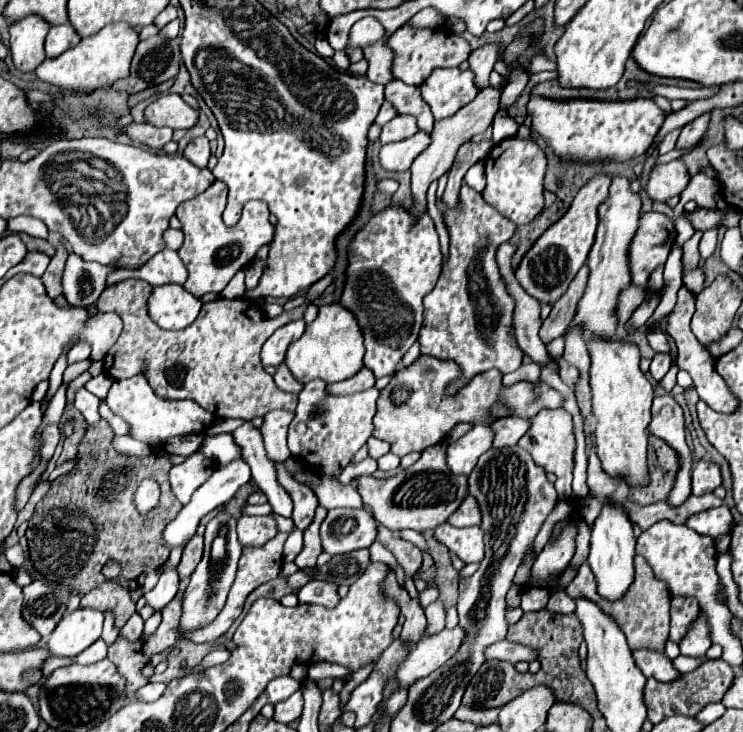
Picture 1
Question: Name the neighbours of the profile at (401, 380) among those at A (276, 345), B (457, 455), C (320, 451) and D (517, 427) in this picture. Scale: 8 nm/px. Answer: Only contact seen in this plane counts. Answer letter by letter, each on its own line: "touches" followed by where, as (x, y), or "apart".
A: apart
B: touches (481, 424)
C: touches (375, 413)
D: touches (519, 416)

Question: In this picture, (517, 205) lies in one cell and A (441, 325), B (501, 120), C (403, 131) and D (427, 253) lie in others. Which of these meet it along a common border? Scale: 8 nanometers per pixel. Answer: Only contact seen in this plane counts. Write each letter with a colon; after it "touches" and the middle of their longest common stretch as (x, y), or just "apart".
A: touches (496, 210)
B: touches (505, 139)
C: apart
D: apart

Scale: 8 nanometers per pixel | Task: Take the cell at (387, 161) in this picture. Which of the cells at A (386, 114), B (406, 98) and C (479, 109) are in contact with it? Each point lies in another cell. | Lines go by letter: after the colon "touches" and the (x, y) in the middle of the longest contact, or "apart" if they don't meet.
A: apart
B: touches (424, 131)
C: touches (420, 152)

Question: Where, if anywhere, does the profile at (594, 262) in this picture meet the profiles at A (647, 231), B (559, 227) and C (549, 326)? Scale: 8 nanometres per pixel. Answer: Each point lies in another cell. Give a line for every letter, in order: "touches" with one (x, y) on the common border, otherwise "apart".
A: touches (628, 249)
B: touches (597, 220)
C: touches (582, 294)

